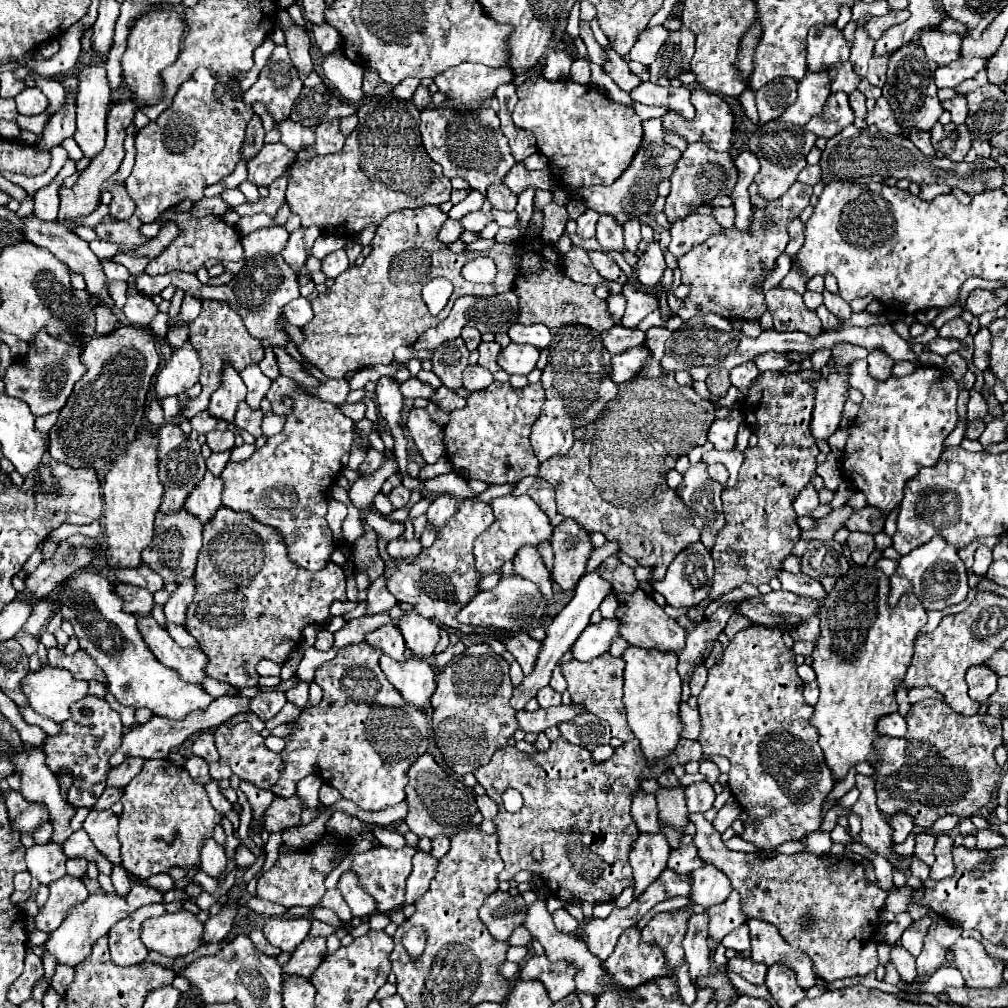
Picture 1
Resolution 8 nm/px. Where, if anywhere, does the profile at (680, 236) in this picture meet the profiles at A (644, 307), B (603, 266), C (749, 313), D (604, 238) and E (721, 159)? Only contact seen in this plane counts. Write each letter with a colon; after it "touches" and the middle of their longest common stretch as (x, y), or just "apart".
A: apart
B: apart
C: touches (702, 243)
D: apart
E: touches (684, 218)

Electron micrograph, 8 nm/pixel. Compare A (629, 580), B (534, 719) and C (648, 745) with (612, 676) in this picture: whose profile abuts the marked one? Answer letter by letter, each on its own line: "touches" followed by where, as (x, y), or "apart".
A: apart
B: touches (581, 704)
C: touches (622, 698)

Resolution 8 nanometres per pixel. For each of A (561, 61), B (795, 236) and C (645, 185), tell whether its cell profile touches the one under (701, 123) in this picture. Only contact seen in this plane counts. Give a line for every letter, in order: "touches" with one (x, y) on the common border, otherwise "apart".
A: apart
B: apart
C: touches (664, 125)

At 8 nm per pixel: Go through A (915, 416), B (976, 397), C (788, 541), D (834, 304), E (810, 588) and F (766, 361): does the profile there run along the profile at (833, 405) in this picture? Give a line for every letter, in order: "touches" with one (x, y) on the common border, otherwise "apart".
A: touches (847, 377)
B: apart
C: touches (812, 408)
D: apart
E: apart
F: apart

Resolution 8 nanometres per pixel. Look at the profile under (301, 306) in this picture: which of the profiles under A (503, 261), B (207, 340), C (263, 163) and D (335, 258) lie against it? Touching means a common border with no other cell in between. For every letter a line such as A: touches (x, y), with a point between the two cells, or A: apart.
A: touches (312, 316)
B: apart
C: apart
D: apart

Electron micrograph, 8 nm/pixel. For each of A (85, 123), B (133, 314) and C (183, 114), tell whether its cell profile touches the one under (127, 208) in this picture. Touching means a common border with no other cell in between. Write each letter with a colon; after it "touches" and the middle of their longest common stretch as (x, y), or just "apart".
A: apart
B: apart
C: touches (130, 196)

